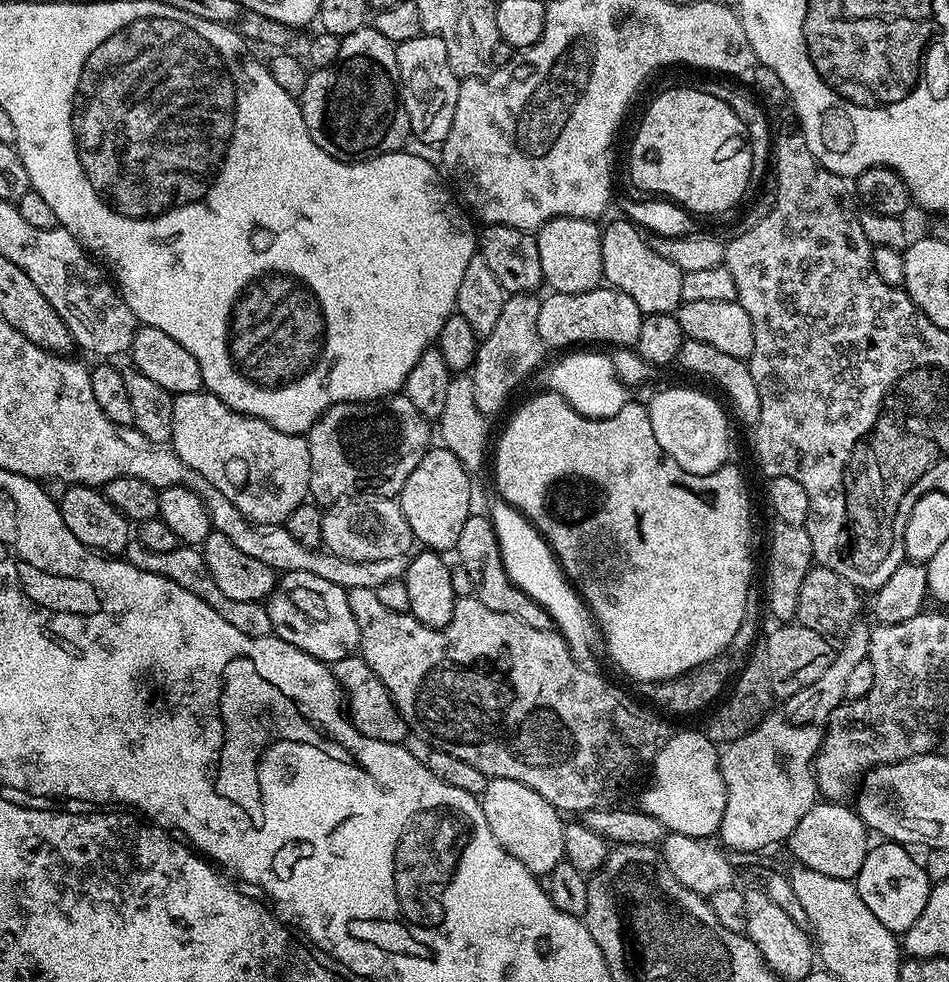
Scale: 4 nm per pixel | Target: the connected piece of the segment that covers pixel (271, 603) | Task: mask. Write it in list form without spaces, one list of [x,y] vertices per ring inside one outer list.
[[[286,572],[277,579],[276,588],[266,601],[272,631],[280,640],[306,650],[308,654],[331,666],[359,649],[358,622],[350,614],[348,593],[326,578],[309,572]]]

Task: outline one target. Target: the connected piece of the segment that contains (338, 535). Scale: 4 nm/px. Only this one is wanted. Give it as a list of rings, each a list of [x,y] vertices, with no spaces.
[[[360,494],[355,498],[345,499],[343,502],[337,503],[335,505],[336,512],[325,511],[320,517],[320,525],[322,526],[322,534],[320,539],[322,541],[323,547],[327,551],[333,552],[336,556],[341,556],[342,558],[350,558],[354,562],[374,562],[375,560],[381,560],[382,558],[394,558],[395,556],[403,556],[409,550],[408,547],[413,547],[414,541],[412,538],[412,531],[410,530],[410,522],[406,522],[406,514],[402,514],[399,503],[393,497],[390,496],[377,496],[375,494]]]

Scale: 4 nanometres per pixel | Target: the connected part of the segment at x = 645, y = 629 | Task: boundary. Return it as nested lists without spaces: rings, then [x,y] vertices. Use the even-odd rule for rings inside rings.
[[[544,390],[537,396],[532,396],[512,417],[508,420],[508,425],[504,428],[504,433],[500,436],[500,441],[495,441],[494,456],[496,452],[496,488],[499,495],[502,497],[505,504],[511,504],[512,507],[518,509],[521,514],[528,518],[528,521],[540,531],[541,536],[547,542],[552,553],[560,562],[560,569],[563,570],[564,575],[568,577],[573,588],[580,593],[580,599],[588,606],[588,611],[592,613],[592,619],[596,621],[596,627],[602,640],[608,643],[608,652],[612,655],[612,660],[625,672],[628,676],[633,676],[636,682],[643,682],[646,680],[669,680],[675,676],[680,676],[684,672],[690,671],[692,668],[697,668],[700,664],[707,664],[710,660],[715,660],[732,644],[732,639],[740,632],[740,627],[744,624],[744,611],[748,608],[748,587],[752,584],[752,500],[748,497],[748,484],[744,481],[744,476],[733,465],[734,463],[728,462],[724,467],[714,470],[713,473],[706,474],[705,476],[695,476],[688,473],[684,469],[680,469],[677,462],[672,457],[668,457],[659,446],[658,441],[654,438],[653,427],[650,424],[650,414],[647,407],[643,403],[635,404],[635,402],[626,403],[622,406],[622,410],[613,417],[602,417],[596,419],[594,417],[583,416],[578,410],[571,407],[567,401],[559,395],[559,393]]]

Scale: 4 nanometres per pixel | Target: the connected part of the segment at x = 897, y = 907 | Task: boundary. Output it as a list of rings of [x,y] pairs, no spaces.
[[[880,842],[880,845],[869,847],[866,862],[862,862],[862,870],[854,881],[858,894],[866,906],[870,906],[870,914],[882,922],[893,934],[903,934],[914,925],[922,914],[930,891],[930,881],[923,863],[911,856],[905,845],[895,842]]]

